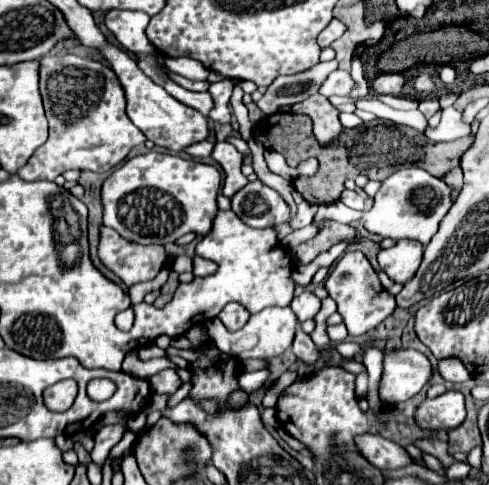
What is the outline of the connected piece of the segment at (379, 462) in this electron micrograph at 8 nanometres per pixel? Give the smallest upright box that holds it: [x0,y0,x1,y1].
[356,432,412,468]

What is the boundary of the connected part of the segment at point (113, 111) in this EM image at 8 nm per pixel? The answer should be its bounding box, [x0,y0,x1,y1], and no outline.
[18,54,146,181]

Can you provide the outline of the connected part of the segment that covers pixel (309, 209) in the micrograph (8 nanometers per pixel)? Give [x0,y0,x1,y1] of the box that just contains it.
[289,200,318,230]

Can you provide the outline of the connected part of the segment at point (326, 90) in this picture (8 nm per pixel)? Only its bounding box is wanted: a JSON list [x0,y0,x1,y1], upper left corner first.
[320,70,356,96]

